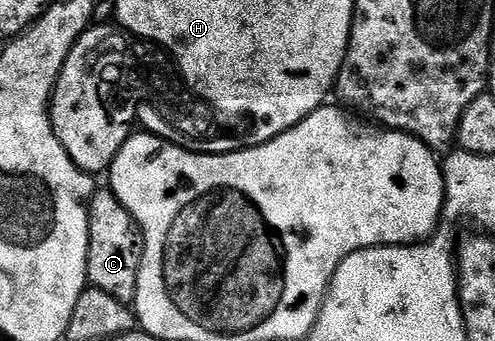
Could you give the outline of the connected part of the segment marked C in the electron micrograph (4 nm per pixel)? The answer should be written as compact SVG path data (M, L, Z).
M111 189L103 190L93 190L92 199L88 202L88 281L91 286L110 293L110 297L132 305L136 301L144 241L137 223L122 201L114 197Z

